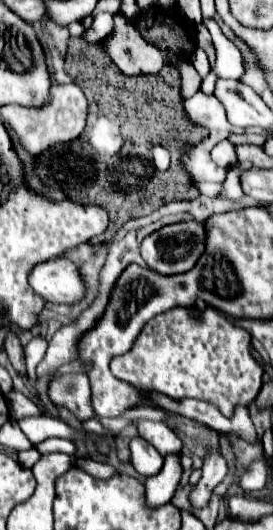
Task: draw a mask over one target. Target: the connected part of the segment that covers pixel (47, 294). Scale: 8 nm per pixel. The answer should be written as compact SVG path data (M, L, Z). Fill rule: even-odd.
M65 257L37 265L29 275L29 285L51 303L75 305L85 297L85 281L77 265Z

